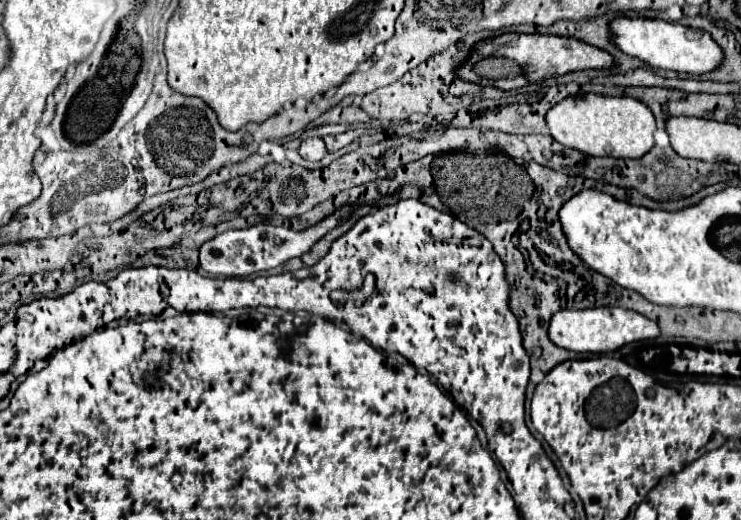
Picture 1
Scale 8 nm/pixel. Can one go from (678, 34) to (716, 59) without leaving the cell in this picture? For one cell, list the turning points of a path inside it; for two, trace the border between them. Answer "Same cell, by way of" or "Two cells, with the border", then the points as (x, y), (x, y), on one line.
Same cell, by way of (696, 52)

